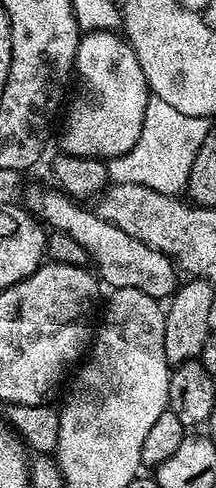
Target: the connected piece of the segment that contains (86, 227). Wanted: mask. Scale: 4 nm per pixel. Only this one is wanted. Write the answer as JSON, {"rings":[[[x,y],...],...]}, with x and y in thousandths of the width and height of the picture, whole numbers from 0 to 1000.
{"rings":[[[148,379],[130,387],[125,381],[102,395],[102,404],[116,404],[130,416],[125,434],[213,457],[227,471],[301,477],[324,482],[324,490],[347,490],[398,514],[440,566],[477,582],[486,576],[519,592],[620,588],[639,596],[676,596],[676,605],[727,613],[792,611],[824,590],[824,551],[796,529],[620,490],[620,482],[583,482],[565,465],[528,465],[528,457],[472,449],[421,426],[319,404],[269,383],[236,385],[213,379]]]}

